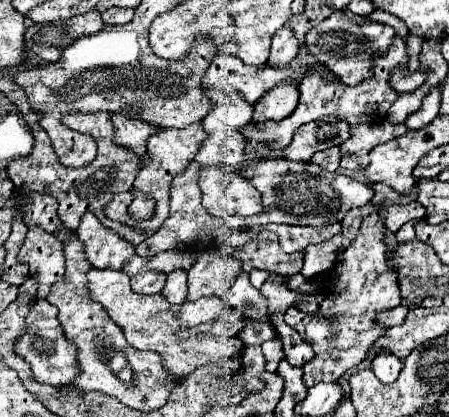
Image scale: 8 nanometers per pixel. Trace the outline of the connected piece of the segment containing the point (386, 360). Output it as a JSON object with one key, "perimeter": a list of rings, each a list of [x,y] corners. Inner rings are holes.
{"perimeter":[[[378,352],[372,360],[372,370],[383,384],[393,383],[402,370],[402,361],[390,352]]]}

